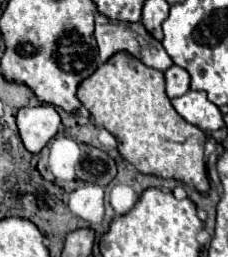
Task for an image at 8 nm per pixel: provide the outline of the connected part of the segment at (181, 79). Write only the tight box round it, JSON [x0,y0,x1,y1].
[165,65,191,99]

